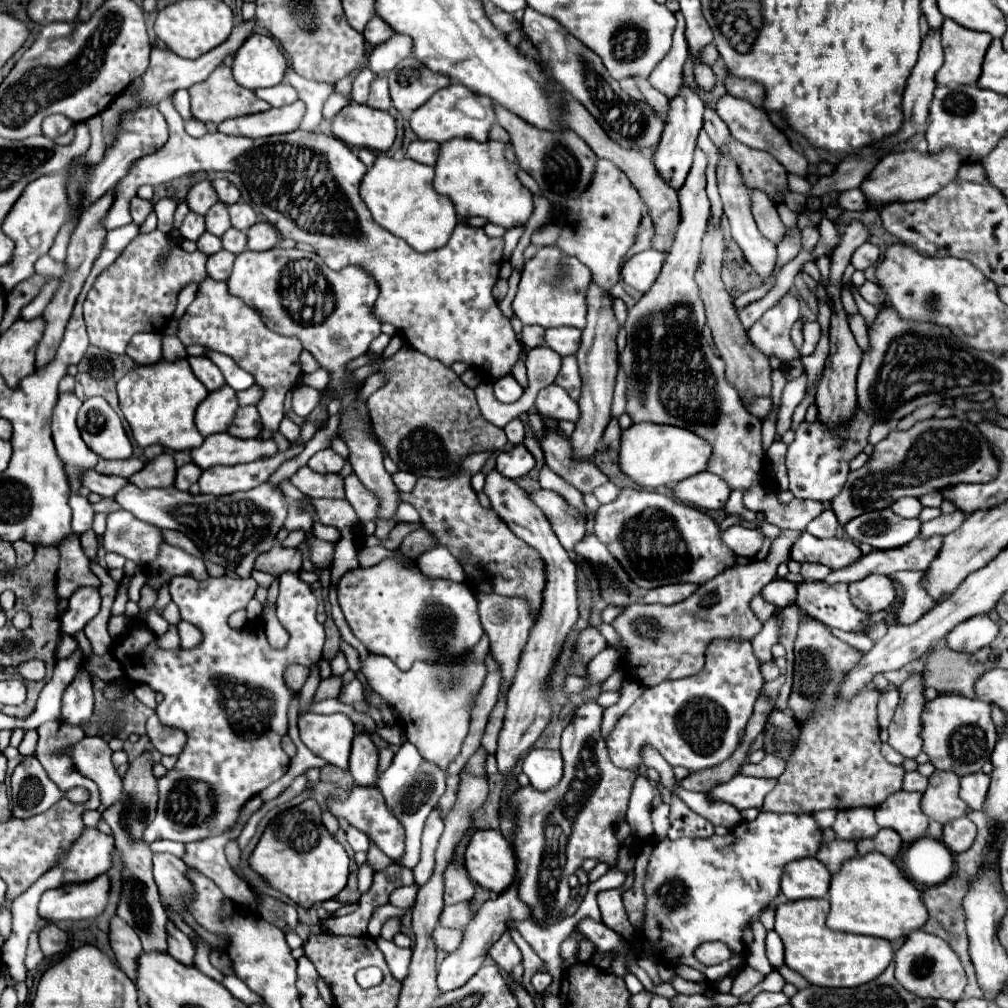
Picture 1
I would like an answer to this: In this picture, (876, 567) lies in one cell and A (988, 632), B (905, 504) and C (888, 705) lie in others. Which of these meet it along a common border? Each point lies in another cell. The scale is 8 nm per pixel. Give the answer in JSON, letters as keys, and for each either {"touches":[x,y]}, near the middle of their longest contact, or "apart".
{"A":"apart","B":"apart","C":"apart"}

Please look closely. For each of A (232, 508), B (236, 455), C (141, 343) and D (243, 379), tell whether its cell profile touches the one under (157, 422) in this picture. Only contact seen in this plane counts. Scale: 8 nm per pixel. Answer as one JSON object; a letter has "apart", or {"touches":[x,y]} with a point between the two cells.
{"A":"apart","B":{"touches":[198,445]},"C":{"touches":[149,364]},"D":"apart"}

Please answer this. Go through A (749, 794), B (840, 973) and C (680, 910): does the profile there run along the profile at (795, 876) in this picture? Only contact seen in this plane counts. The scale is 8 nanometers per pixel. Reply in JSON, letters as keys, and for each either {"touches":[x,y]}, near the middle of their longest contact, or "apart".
{"A":"apart","B":{"touches":[807,897]},"C":{"touches":[785,866]}}

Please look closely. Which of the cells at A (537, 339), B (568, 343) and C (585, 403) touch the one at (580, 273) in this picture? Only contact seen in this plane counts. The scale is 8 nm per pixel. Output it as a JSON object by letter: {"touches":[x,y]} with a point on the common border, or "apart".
{"A":{"touches":[536,324]},"B":{"touches":[563,326]},"C":{"touches":[586,304]}}

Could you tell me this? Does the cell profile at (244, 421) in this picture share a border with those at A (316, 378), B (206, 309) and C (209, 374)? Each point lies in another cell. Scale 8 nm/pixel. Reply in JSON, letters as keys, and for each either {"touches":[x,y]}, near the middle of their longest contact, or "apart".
{"A":"apart","B":{"touches":[260,419]},"C":"apart"}

